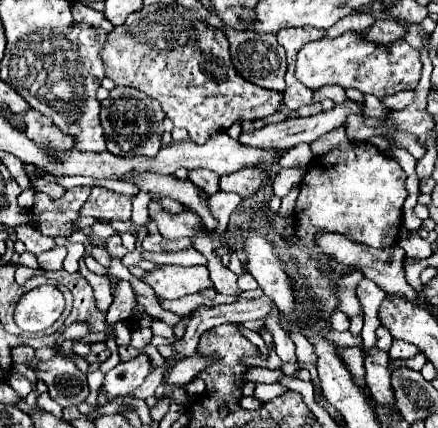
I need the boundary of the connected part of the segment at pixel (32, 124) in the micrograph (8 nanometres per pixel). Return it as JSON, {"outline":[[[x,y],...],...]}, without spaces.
{"outline":[[[28,109],[24,113],[24,125],[26,125],[26,135],[44,149],[66,151],[74,147],[74,139],[70,135],[64,135],[58,127],[54,127],[50,119],[46,119],[34,109]]]}

